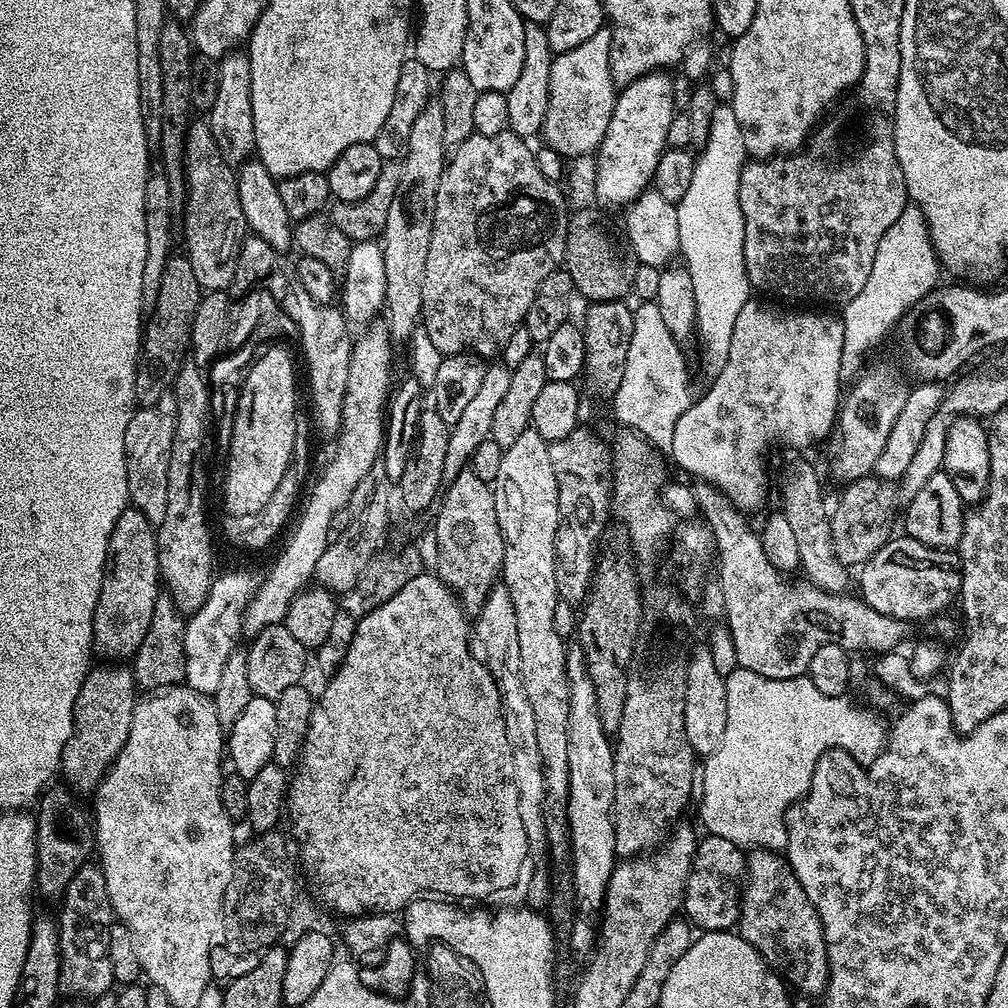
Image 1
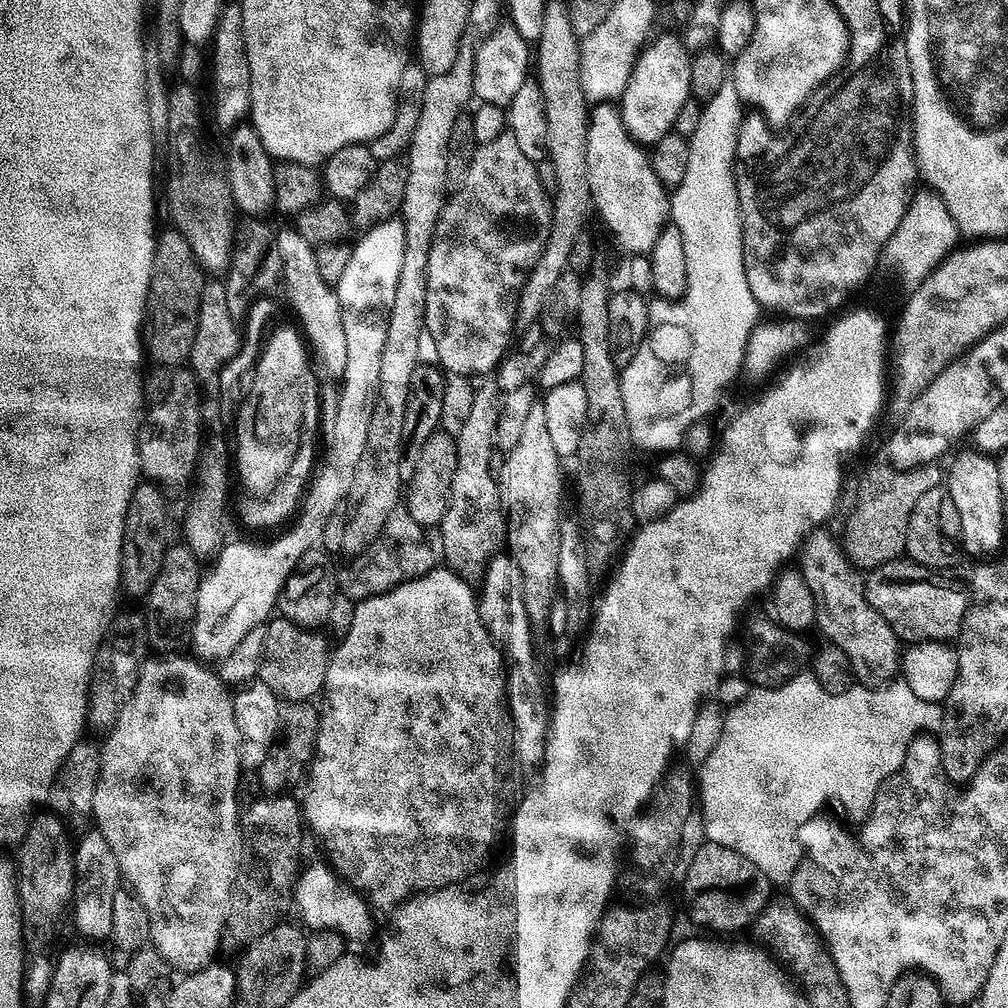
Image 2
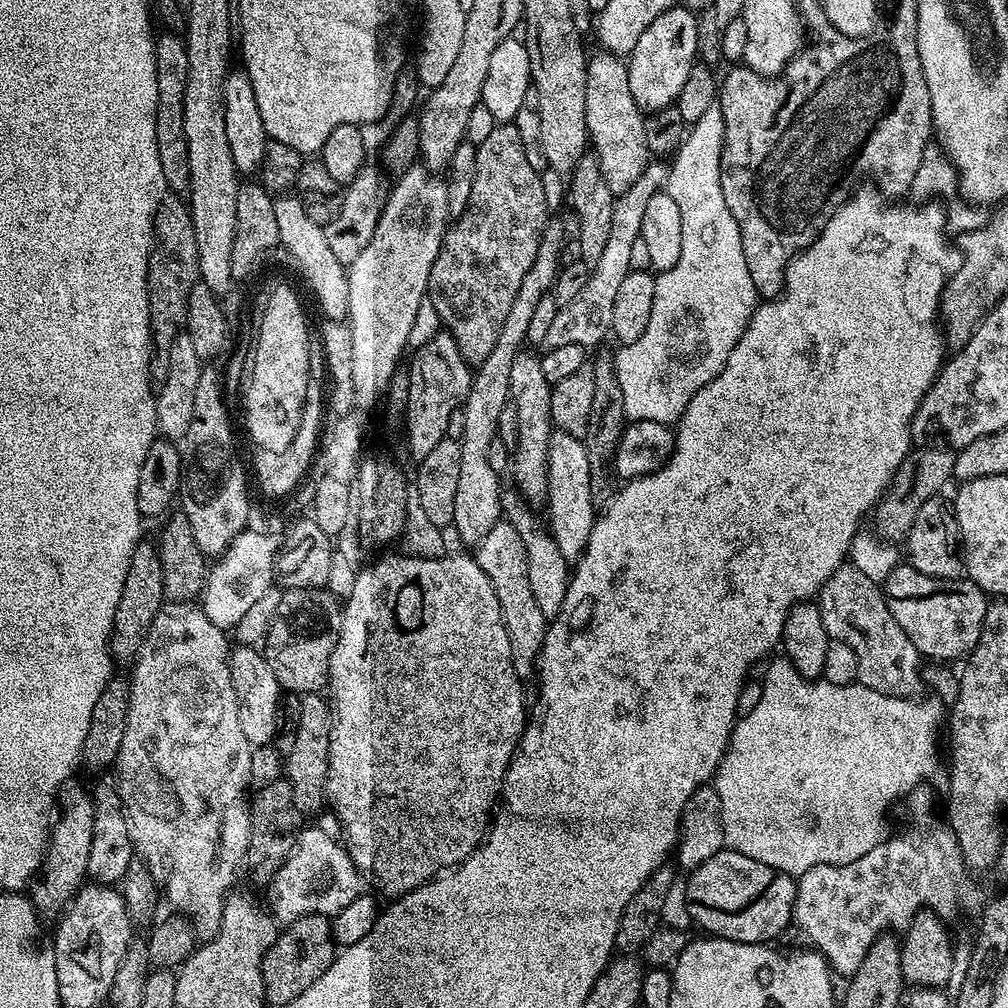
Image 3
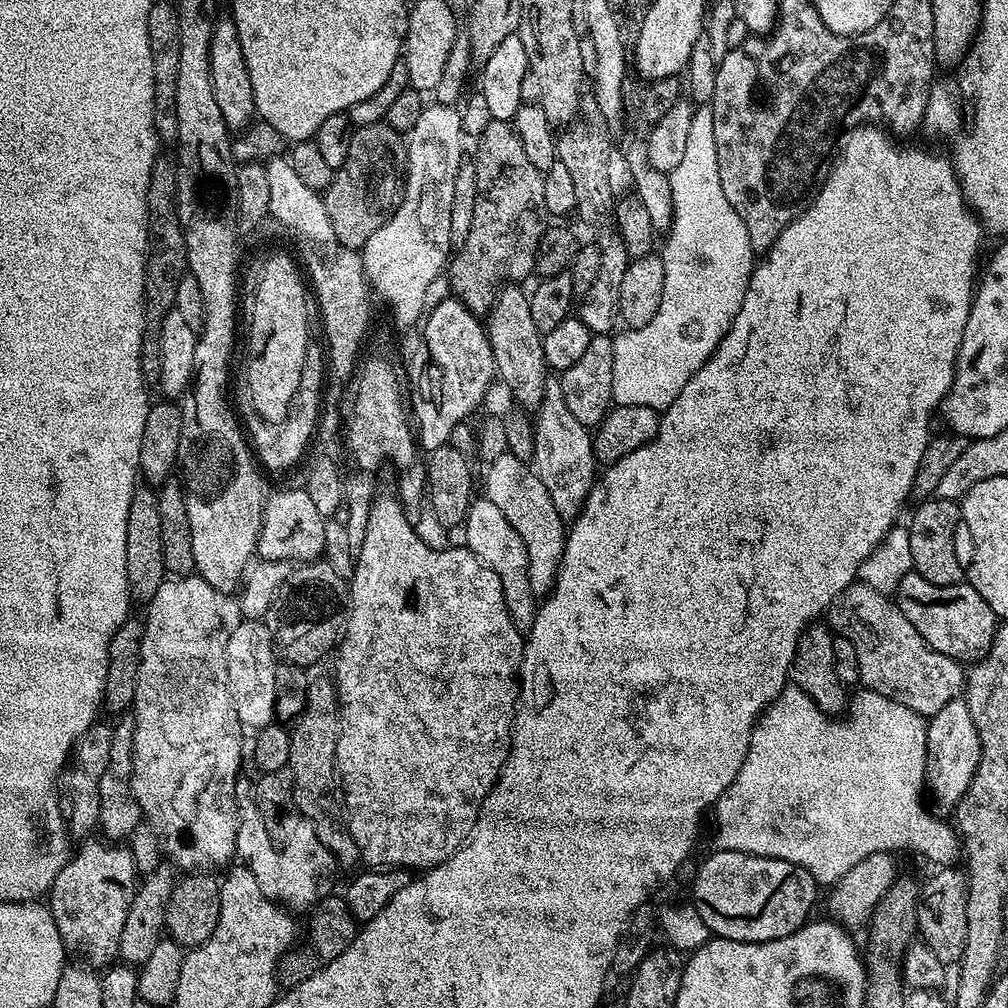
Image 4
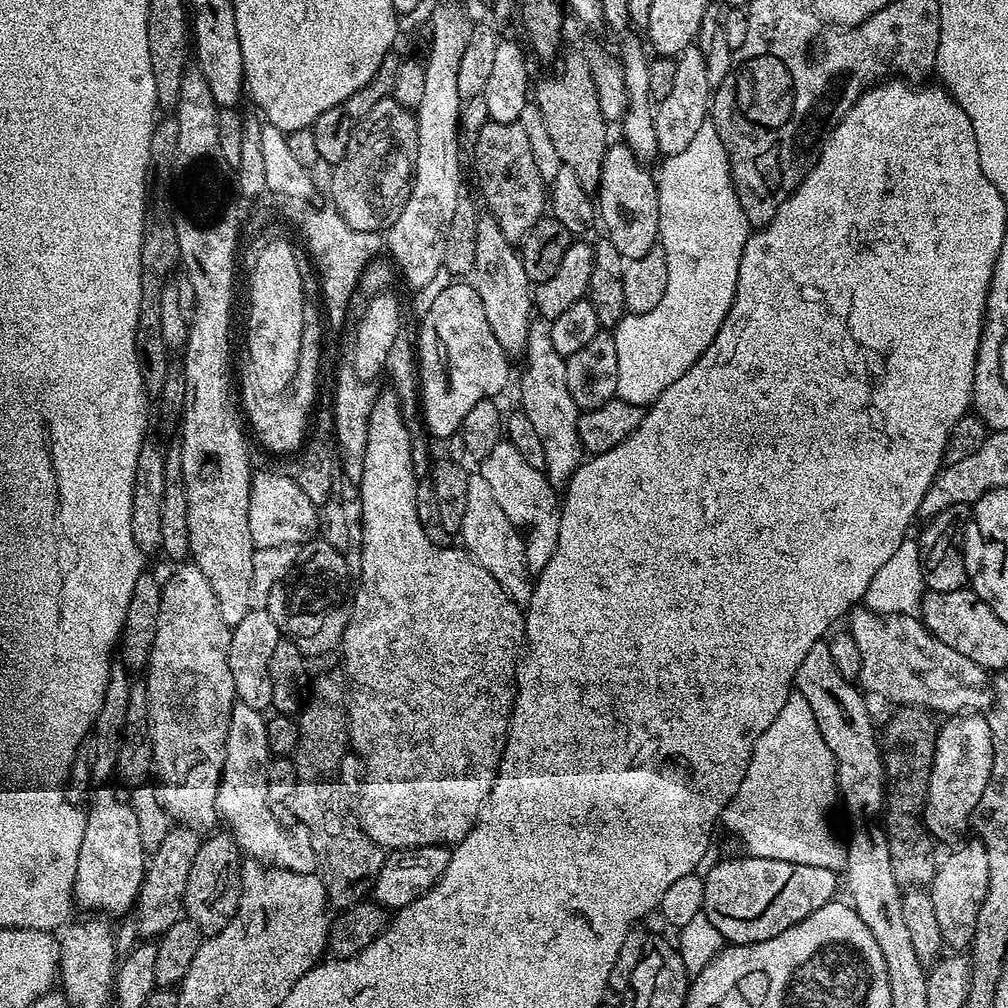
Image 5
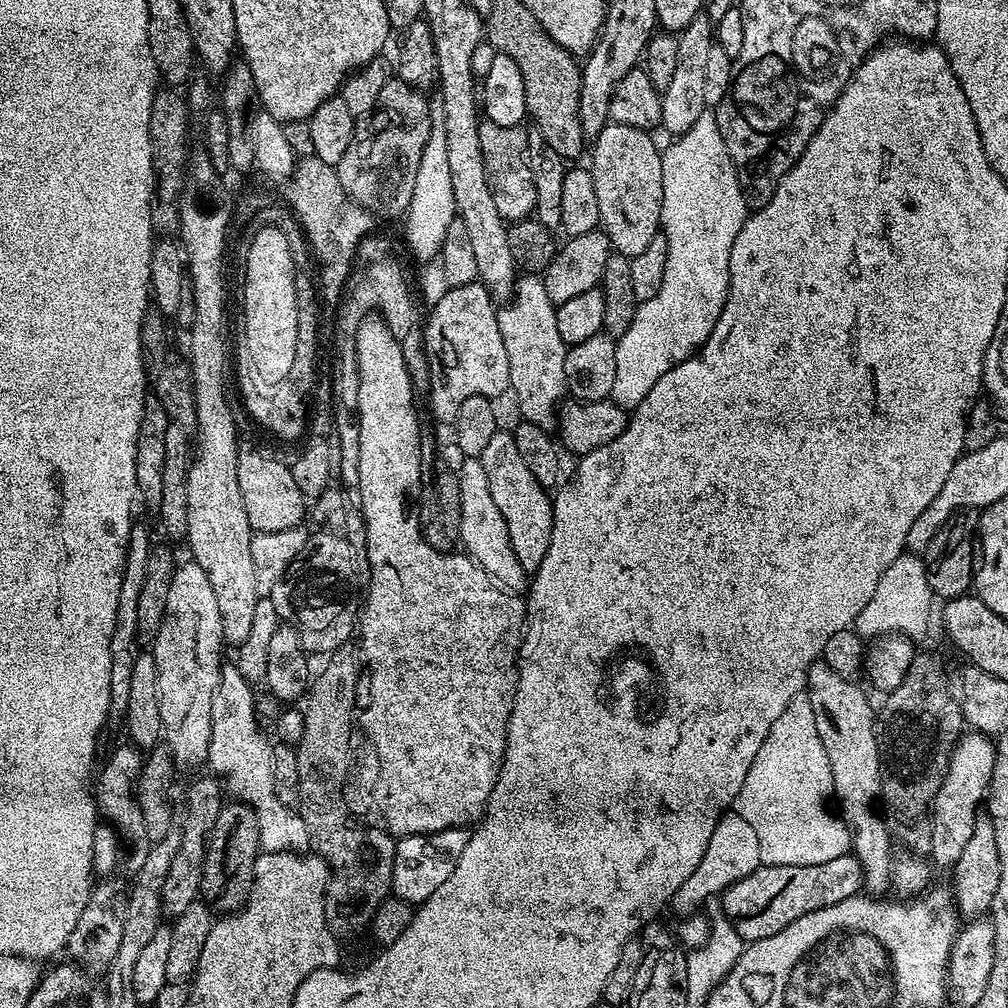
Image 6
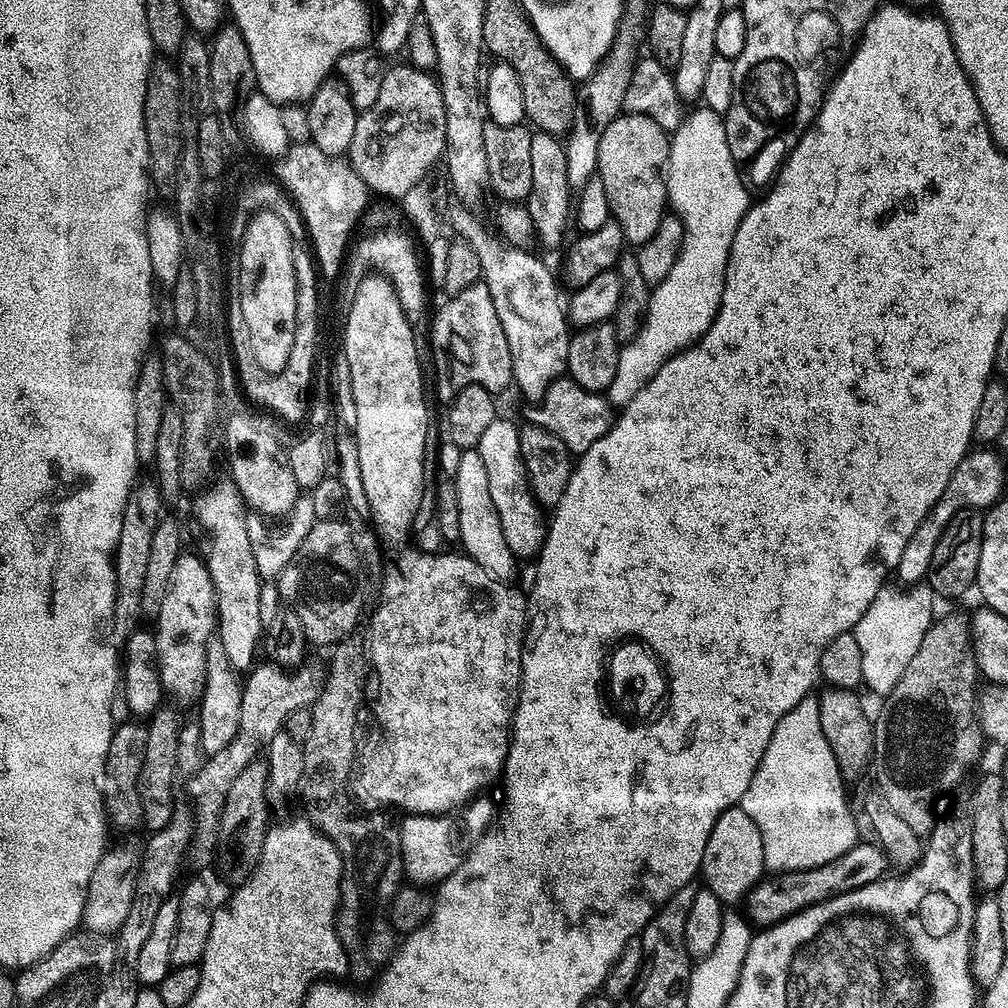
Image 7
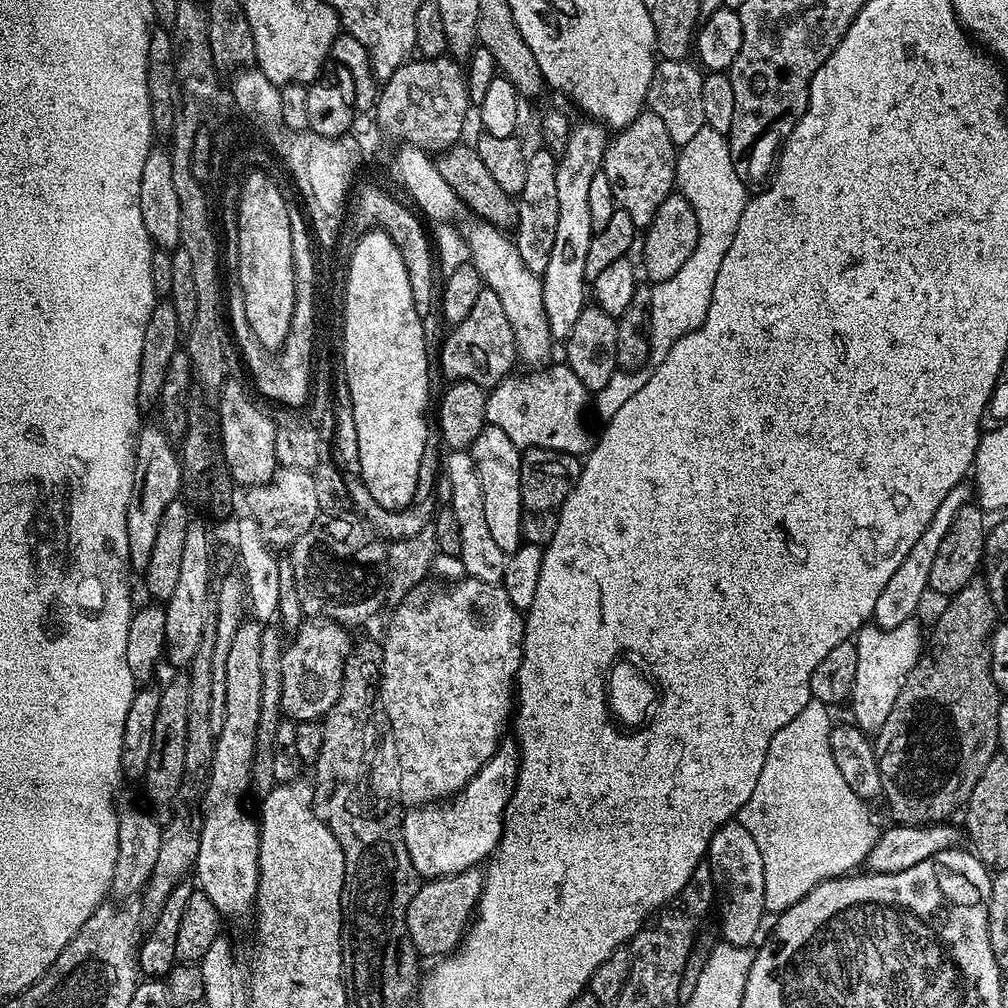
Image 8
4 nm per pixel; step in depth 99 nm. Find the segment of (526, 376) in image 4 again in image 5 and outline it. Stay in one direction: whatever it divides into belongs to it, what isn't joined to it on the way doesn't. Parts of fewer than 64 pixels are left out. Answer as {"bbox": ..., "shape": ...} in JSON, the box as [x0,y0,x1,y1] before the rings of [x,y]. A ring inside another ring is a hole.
{"bbox":[470,210,534,358],"shape":[[[487,210],[481,211],[477,218],[477,245],[470,276],[474,281],[474,287],[478,290],[478,298],[482,298],[482,310],[486,310],[486,319],[490,321],[490,330],[494,330],[494,338],[498,338],[498,346],[502,346],[502,350],[509,358],[523,357],[534,321],[533,289],[526,278],[526,270],[522,270],[517,245],[508,240],[506,234],[502,234],[502,228]]]}

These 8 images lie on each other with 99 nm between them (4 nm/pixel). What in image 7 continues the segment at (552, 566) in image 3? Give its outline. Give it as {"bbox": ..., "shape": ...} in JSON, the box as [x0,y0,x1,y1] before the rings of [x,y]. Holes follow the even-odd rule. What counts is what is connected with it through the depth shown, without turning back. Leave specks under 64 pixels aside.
{"bbox":[475,418,546,558],"shape":[[[497,418],[485,431],[481,441],[475,447],[480,453],[482,462],[486,466],[486,474],[490,481],[490,498],[494,498],[494,510],[498,514],[498,522],[501,523],[502,534],[506,536],[506,546],[517,558],[535,557],[544,545],[546,535],[546,520],[542,515],[542,509],[536,503],[536,497],[532,489],[528,487],[528,475],[522,462],[520,453],[520,428],[512,425],[511,419]]]}

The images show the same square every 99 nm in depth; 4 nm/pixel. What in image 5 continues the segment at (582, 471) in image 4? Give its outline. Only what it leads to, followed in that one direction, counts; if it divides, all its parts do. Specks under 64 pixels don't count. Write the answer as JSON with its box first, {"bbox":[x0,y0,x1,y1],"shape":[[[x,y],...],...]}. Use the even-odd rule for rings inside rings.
{"bbox":[518,320,584,488],"shape":[[[544,320],[533,321],[522,358],[524,370],[518,379],[518,385],[521,388],[521,411],[526,414],[542,441],[546,457],[543,469],[545,476],[553,487],[562,488],[580,467],[584,451],[577,432],[580,409],[571,397],[567,385],[565,357],[554,349],[548,325]]]}

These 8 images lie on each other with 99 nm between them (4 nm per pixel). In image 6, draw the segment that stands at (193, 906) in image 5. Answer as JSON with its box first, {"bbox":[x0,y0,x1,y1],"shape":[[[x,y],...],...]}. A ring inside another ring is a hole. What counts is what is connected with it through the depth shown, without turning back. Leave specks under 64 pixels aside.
{"bbox":[199,802,261,914],"shape":[[[241,802],[225,803],[208,837],[204,865],[201,868],[199,895],[213,913],[231,914],[242,907],[252,888],[252,867],[261,851],[255,811],[252,807]]]}

